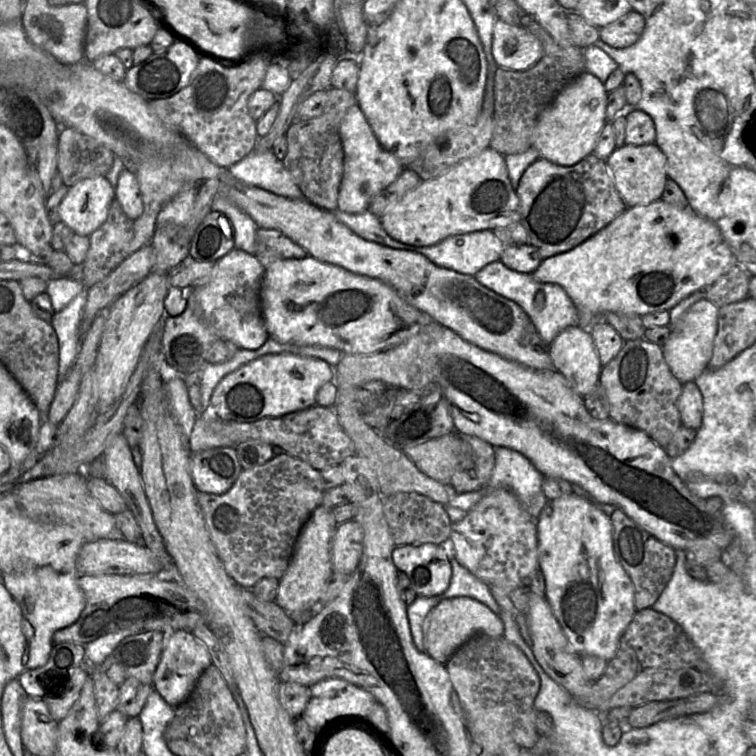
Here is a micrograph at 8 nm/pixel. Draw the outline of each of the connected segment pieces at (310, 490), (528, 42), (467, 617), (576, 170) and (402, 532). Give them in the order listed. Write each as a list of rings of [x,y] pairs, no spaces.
[[[281,454],[253,469],[244,470],[233,487],[225,494],[215,495],[197,490],[210,538],[227,574],[245,589],[252,589],[261,579],[281,579],[285,574],[301,529],[311,514],[322,503],[323,490],[321,472],[308,463],[291,455]]]
[[[497,20],[493,27],[492,55],[498,67],[521,71],[541,59],[543,47],[527,30]]]
[[[469,597],[445,599],[431,613],[426,634],[426,653],[436,662],[446,665],[454,652],[473,635],[484,633],[499,638],[503,632],[500,616],[479,601]]]
[[[595,153],[572,166],[559,166],[538,158],[522,174],[516,194],[519,199],[520,222],[527,232],[528,244],[536,247],[543,259],[575,248],[628,208],[614,186],[606,161]]]
[[[399,492],[384,496],[382,504],[383,513],[396,546],[425,543],[446,545],[448,543],[452,523],[445,505],[416,492]]]

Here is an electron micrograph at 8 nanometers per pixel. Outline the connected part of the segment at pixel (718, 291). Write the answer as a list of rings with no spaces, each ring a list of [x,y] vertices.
[[[736,265],[704,288],[707,299],[719,307],[742,301],[748,298],[750,278],[751,275],[745,269]]]

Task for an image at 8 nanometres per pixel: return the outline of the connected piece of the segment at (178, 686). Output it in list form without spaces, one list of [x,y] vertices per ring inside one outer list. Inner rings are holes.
[[[175,630],[165,634],[166,641],[153,675],[152,687],[170,706],[176,708],[190,695],[201,674],[211,665],[211,659],[205,645],[190,631]]]

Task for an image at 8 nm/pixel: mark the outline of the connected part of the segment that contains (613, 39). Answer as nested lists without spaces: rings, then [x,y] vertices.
[[[632,9],[616,21],[599,28],[599,40],[614,48],[626,48],[639,40],[644,28],[643,16]]]

